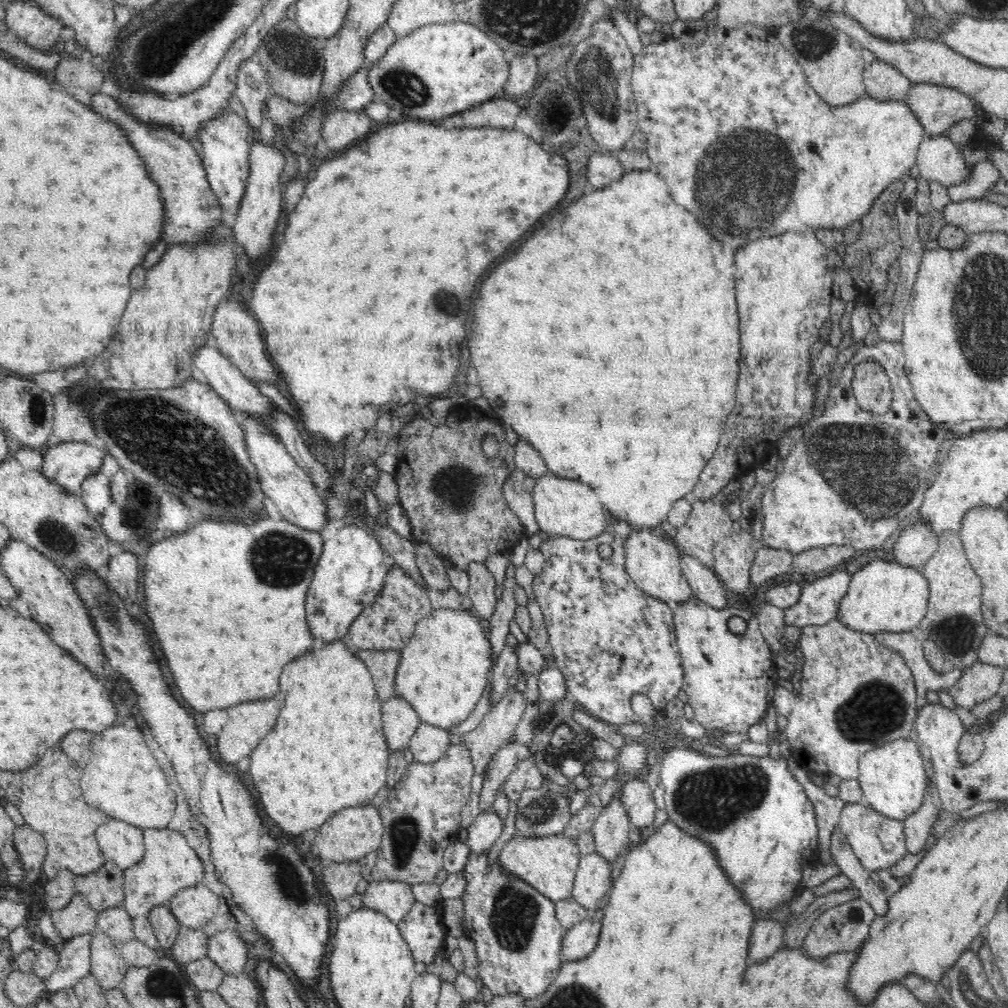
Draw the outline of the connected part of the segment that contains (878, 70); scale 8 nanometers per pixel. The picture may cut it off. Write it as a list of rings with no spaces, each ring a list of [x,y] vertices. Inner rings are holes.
[[[877,59],[865,65],[863,77],[866,93],[881,101],[901,101],[912,85],[894,65]]]

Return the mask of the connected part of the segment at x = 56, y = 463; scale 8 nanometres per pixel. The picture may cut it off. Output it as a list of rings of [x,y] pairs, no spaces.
[[[61,442],[43,455],[40,471],[70,494],[80,492],[84,479],[98,473],[106,452],[91,443]]]

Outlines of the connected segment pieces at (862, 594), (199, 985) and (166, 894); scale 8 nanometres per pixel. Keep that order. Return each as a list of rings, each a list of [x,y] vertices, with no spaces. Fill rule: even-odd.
[[[882,558],[873,559],[870,562],[864,562],[862,566],[856,566],[855,572],[851,572],[850,586],[838,604],[840,608],[838,608],[836,620],[852,630],[873,635],[879,632],[912,632],[926,616],[928,596],[930,596],[928,579],[924,578],[921,569],[906,566],[894,560],[890,562]]]
[[[208,956],[184,964],[184,974],[197,992],[216,991],[223,984],[222,978],[226,975]]]
[[[146,828],[143,831],[144,856],[138,864],[124,870],[124,904],[122,906],[132,918],[148,917],[155,907],[168,904],[174,895],[182,890],[201,883],[204,867],[194,850],[188,846],[186,838],[178,831]]]

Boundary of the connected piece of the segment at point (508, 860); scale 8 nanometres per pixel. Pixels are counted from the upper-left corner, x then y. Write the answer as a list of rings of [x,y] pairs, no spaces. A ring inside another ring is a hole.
[[[569,833],[552,834],[552,836],[515,836],[504,844],[498,854],[498,869],[506,875],[516,875],[524,880],[524,883],[532,885],[533,889],[542,893],[544,897],[553,903],[572,897],[574,888],[574,876],[578,870],[581,853],[577,842]]]

